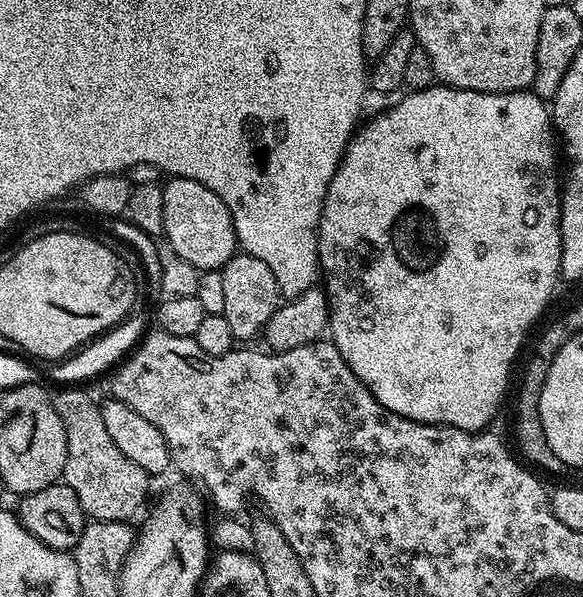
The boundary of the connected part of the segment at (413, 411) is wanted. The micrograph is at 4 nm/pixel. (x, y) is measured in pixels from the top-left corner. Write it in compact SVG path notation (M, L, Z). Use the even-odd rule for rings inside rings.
M443 83L432 85L429 89L417 89L403 94L397 105L389 107L385 113L377 115L373 121L365 120L353 133L348 146L344 148L344 157L340 165L334 171L334 179L330 179L324 205L320 208L320 227L316 235L316 249L320 252L319 272L322 274L322 288L328 299L328 328L330 343L346 359L346 367L358 375L365 387L382 403L384 409L394 411L411 421L421 421L427 425L449 425L455 429L461 429L467 433L484 431L489 428L492 416L500 409L504 401L504 392L508 389L508 372L512 369L512 360L528 333L528 328L540 317L540 312L548 305L552 292L556 289L556 281L561 280L560 264L562 263L562 235L560 234L560 195L562 192L561 174L556 174L556 149L558 153L558 141L554 136L554 126L549 106L541 97L531 91L519 93L483 93L482 91L466 91L465 89L453 89L452 86Z

